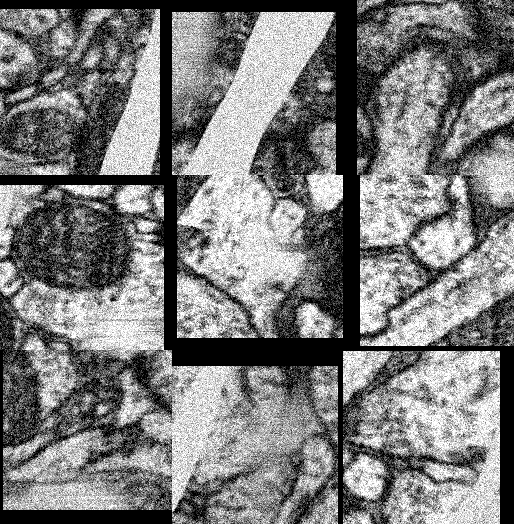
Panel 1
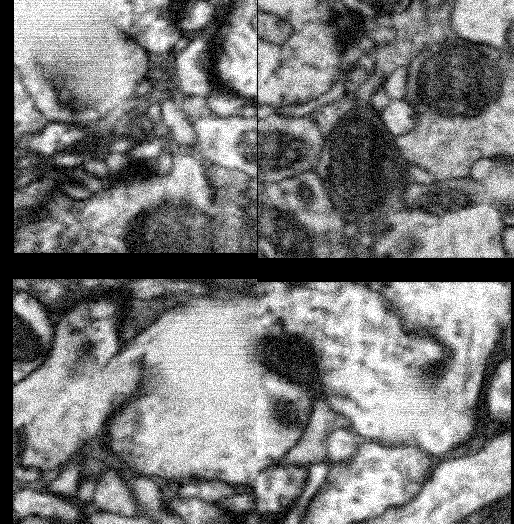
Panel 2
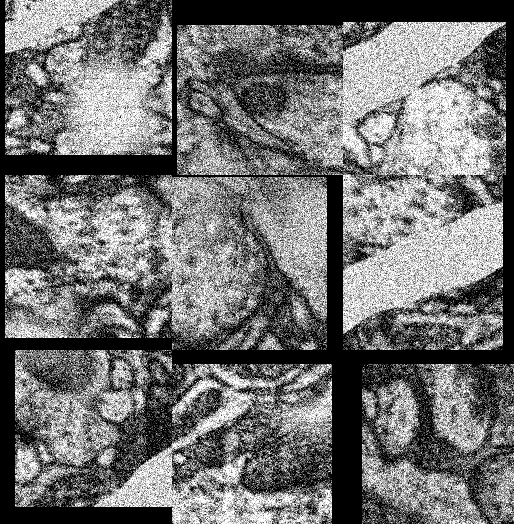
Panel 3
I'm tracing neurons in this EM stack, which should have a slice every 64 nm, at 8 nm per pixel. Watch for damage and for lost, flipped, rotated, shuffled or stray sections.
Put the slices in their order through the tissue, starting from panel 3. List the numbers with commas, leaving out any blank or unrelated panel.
3, 2, 1

